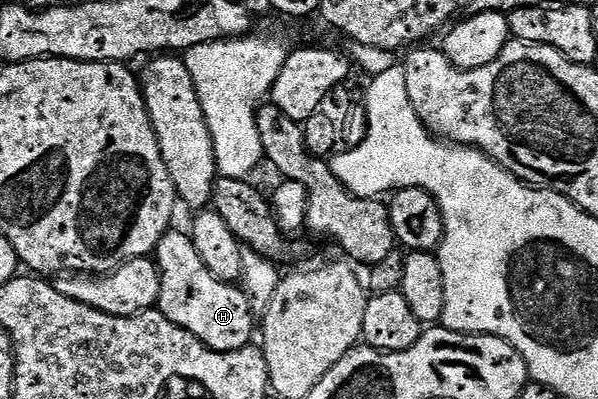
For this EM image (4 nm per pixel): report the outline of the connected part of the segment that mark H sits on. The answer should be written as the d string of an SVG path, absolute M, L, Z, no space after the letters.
M172 229L163 236L161 242L155 246L153 258L159 264L159 276L161 277L161 293L157 310L161 312L173 325L188 331L193 337L197 337L207 347L214 351L240 351L252 342L257 335L257 315L252 310L250 301L242 286L225 281L217 281L209 269L205 269L205 261L201 261L201 253L193 245L190 234L186 230Z

